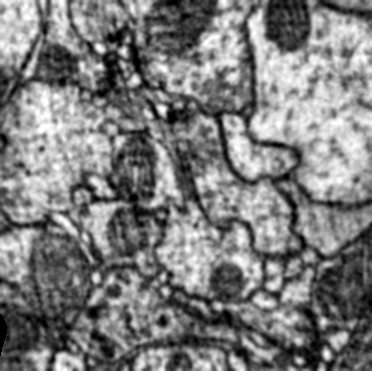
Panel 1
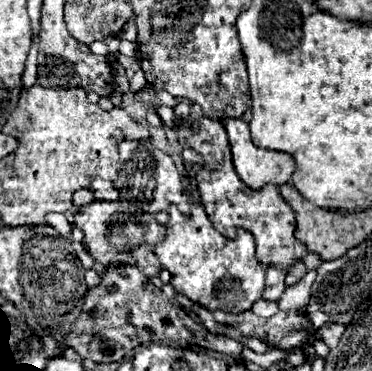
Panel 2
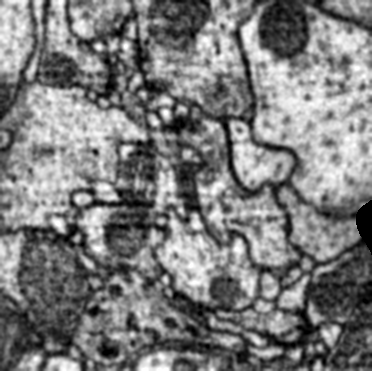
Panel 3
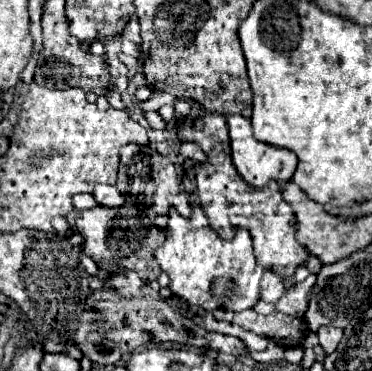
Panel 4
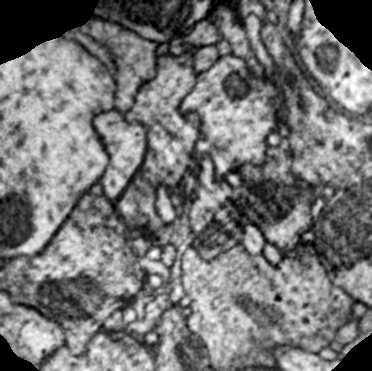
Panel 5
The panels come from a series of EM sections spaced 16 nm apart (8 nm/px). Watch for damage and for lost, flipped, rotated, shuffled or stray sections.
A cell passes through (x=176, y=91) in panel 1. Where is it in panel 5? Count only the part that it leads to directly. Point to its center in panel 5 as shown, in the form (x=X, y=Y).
(x=86, y=275)

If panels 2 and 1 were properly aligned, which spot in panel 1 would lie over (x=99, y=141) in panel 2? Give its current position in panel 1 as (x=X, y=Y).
(x=90, y=137)

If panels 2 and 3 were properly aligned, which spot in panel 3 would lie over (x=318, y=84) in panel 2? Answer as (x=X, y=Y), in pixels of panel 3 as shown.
(x=324, y=82)

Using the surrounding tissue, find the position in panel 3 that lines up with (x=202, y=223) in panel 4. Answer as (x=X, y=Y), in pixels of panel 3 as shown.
(x=200, y=228)

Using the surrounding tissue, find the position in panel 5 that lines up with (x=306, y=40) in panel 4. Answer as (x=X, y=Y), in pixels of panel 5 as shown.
(x=0, y=194)

